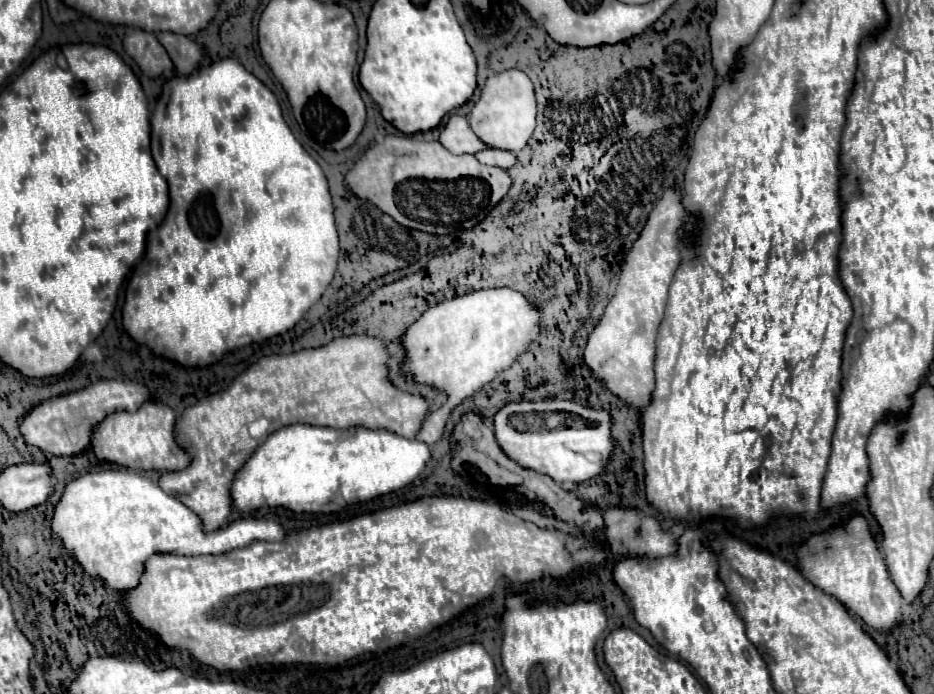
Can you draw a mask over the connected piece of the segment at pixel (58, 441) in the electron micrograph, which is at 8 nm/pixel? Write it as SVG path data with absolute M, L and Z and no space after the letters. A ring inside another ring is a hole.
M97 381L83 391L75 391L57 399L43 401L21 421L23 439L51 455L77 455L89 445L89 429L105 419L111 411L135 411L141 403L149 399L149 393L143 385L133 381Z

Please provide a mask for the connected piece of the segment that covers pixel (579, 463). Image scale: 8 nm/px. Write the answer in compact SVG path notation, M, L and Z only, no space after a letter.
M545 399L545 401L521 401L521 403L507 403L503 409L499 409L493 417L495 427L495 439L499 441L499 447L507 457L511 457L517 465L523 465L523 469L533 469L539 473L549 475L555 483L581 483L587 481L605 467L605 459L613 451L611 441L611 419L605 411L589 409L577 401L565 401L565 399Z

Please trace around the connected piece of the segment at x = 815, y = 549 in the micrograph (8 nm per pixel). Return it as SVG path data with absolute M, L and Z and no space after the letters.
M855 515L847 521L843 527L835 527L825 535L815 535L807 543L799 547L799 565L801 573L819 589L823 589L827 595L833 595L837 601L847 605L851 611L855 611L869 627L875 627L879 631L891 631L895 621L901 617L901 597L897 593L897 587L889 581L887 567L883 561L883 555L877 549L875 539L869 533L869 525L861 515Z

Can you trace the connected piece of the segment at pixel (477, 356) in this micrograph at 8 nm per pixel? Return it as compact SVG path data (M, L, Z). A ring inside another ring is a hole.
M485 289L473 291L463 297L455 297L429 307L405 333L401 339L405 359L401 365L405 381L429 385L445 393L451 407L459 405L465 397L473 395L485 383L489 383L497 373L507 369L517 355L521 355L533 339L539 335L539 311L531 307L523 293L513 289Z

